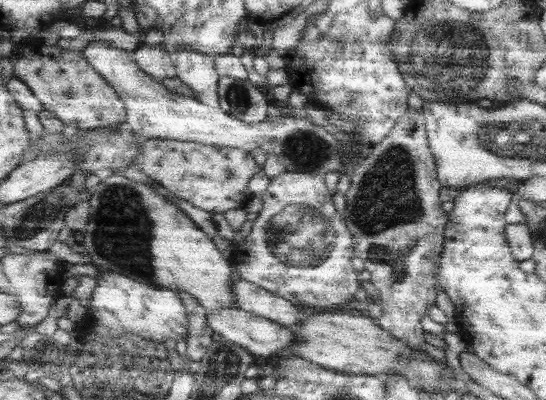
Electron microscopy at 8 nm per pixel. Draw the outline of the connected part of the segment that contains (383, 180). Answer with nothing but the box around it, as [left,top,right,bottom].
[343,108,447,352]

